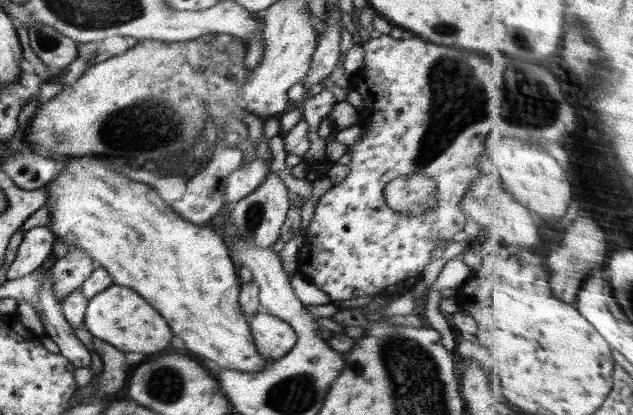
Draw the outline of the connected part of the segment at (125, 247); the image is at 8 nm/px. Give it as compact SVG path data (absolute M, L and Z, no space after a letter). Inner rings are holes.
M96 157L89 162L65 159L64 168L44 187L48 193L48 227L52 229L52 233L65 245L85 251L98 266L106 269L115 285L135 289L149 305L153 305L163 315L171 331L185 341L189 351L203 355L201 358L211 359L221 367L240 372L260 372L272 365L274 360L264 359L255 347L250 325L239 309L239 266L235 263L233 267L229 244L214 230L182 218L159 197L155 188L117 172L107 158Z

